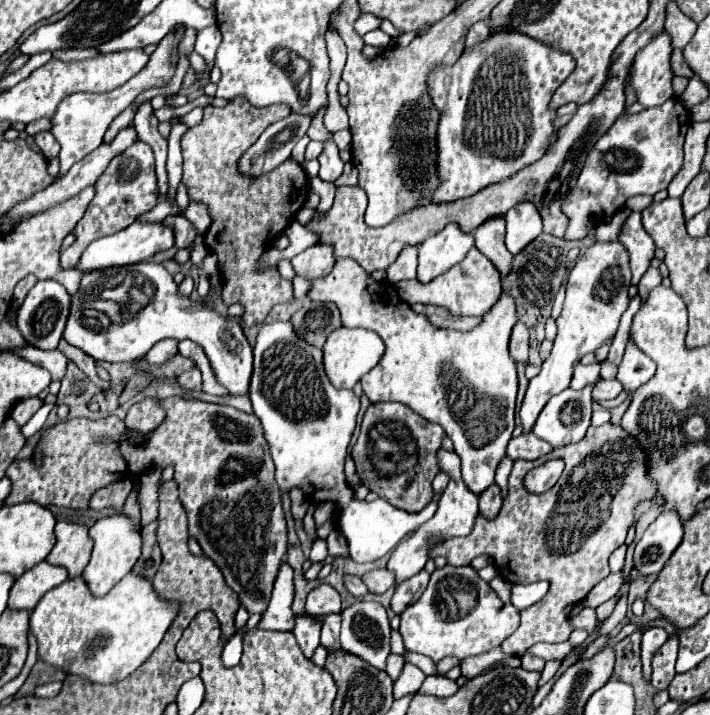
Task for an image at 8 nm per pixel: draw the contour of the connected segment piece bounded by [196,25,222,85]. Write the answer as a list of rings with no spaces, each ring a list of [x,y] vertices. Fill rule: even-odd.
[[[216,25],[208,27],[208,29],[202,29],[198,31],[198,39],[196,39],[196,53],[200,53],[206,63],[208,63],[208,71],[204,73],[204,79],[202,79],[202,85],[208,83],[208,77],[210,77],[210,69],[214,65],[214,55],[216,55],[216,49],[222,41],[222,33]]]

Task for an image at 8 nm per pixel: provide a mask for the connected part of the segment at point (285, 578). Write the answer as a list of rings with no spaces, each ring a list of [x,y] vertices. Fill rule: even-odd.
[[[288,561],[280,563],[280,571],[272,589],[270,603],[266,611],[262,613],[260,623],[256,629],[274,629],[274,631],[292,631],[294,627],[294,613],[290,609],[294,597],[294,585],[292,585],[292,567]]]

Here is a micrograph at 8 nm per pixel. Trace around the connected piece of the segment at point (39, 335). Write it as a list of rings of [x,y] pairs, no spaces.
[[[54,279],[38,281],[26,295],[22,307],[18,309],[18,329],[24,333],[28,345],[38,349],[56,349],[58,341],[62,339],[66,321],[70,315],[70,293],[64,285],[56,283]]]

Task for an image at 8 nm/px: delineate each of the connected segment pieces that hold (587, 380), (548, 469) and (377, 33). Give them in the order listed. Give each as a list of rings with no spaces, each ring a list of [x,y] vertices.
[[[581,363],[576,365],[570,382],[570,388],[574,390],[582,390],[587,385],[593,383],[600,376],[600,364],[593,364],[590,370]]]
[[[550,459],[544,465],[538,465],[526,473],[524,487],[530,493],[544,493],[560,479],[562,471],[564,471],[564,461],[562,459]]]
[[[374,29],[364,35],[364,43],[374,45],[374,47],[386,47],[390,43],[390,35],[386,35],[382,29]]]

